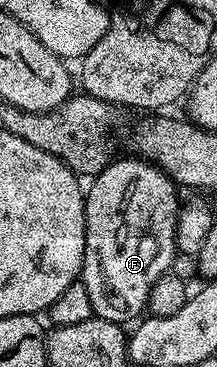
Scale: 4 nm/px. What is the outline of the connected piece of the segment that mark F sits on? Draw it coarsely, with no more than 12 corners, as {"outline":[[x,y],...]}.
{"outline":[[115,159],[85,191],[80,280],[125,325],[176,257],[176,182]]}

